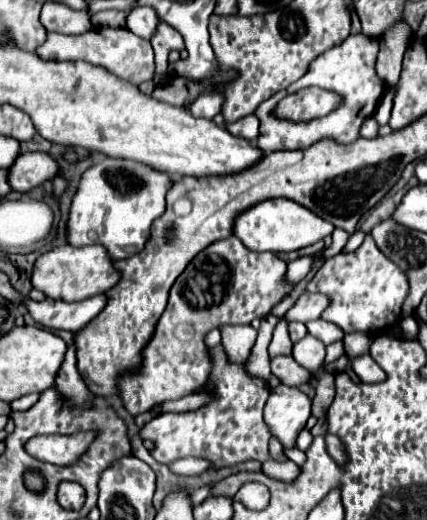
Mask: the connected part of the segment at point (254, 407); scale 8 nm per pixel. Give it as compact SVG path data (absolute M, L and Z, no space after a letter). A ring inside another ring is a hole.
M223 345L209 349L211 374L199 392L210 394L213 399L195 409L183 413L161 413L145 423L139 431L141 439L153 439L151 455L159 463L171 463L183 457L199 457L211 463L211 469L233 467L243 461L255 459L265 463L269 459L271 433L263 423L263 405L269 397L269 385L265 379L251 375L245 365L231 363Z

